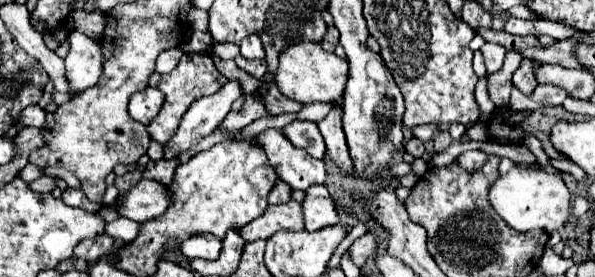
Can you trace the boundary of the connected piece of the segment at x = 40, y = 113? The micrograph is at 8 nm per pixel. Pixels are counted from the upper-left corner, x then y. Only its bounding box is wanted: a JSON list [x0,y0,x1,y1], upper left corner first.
[20,105,46,128]

